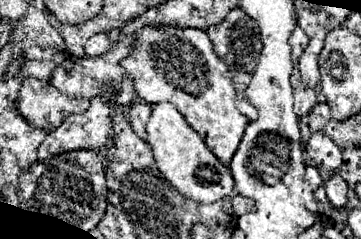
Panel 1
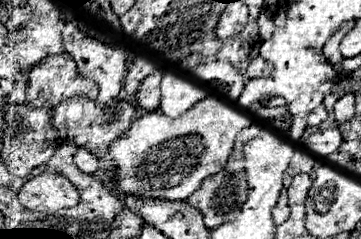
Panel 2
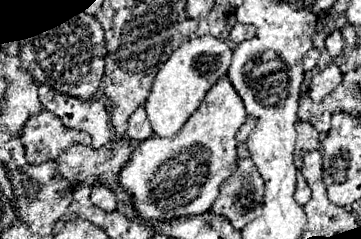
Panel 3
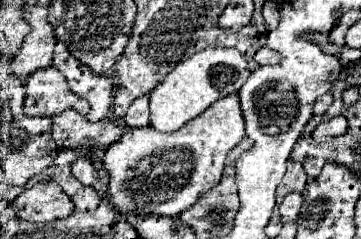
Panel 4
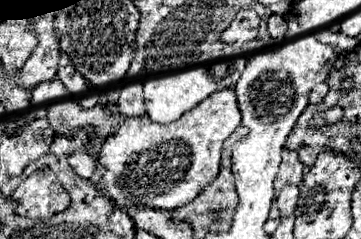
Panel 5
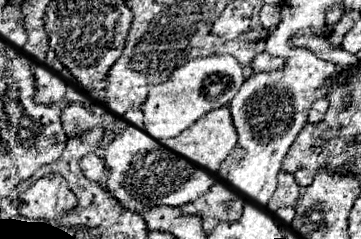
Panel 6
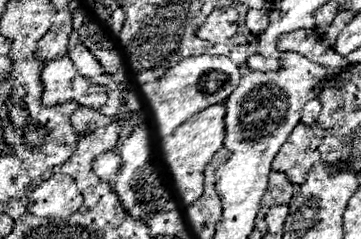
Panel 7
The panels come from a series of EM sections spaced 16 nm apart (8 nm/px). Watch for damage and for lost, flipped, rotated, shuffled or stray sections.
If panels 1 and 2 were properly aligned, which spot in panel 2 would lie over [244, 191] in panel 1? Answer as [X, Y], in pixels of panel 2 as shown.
[255, 83]

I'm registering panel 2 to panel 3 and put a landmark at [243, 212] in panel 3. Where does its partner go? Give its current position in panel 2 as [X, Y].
[218, 212]

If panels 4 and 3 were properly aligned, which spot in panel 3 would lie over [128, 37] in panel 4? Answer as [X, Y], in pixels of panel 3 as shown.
[105, 58]

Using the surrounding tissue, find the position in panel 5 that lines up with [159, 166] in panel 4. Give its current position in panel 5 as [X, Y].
[157, 161]

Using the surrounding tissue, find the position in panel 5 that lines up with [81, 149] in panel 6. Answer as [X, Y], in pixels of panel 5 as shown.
[71, 146]

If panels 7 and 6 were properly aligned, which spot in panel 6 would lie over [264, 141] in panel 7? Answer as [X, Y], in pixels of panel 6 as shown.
[273, 141]

